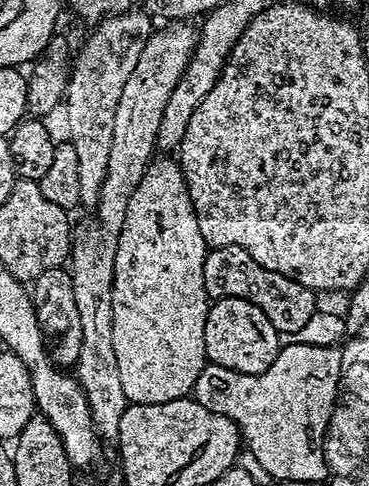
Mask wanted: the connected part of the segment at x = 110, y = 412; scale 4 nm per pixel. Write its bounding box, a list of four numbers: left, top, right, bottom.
[69,20,197,444]

